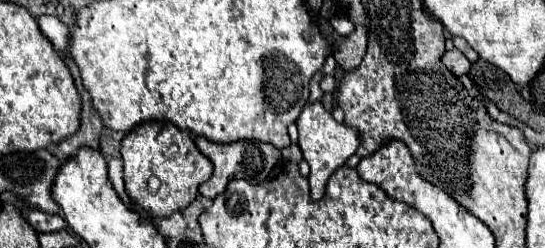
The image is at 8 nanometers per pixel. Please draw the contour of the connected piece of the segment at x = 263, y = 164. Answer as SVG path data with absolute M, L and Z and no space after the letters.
M197 137L195 139L197 147L201 149L201 153L205 153L211 163L215 165L215 171L211 175L209 181L205 181L199 187L199 193L203 197L217 197L219 193L223 193L227 189L227 183L237 175L237 179L247 179L251 181L251 173L253 173L253 183L261 183L267 179L267 175L271 173L271 169L275 167L275 163L281 159L281 151L271 145L271 143L263 143L263 141L235 141L235 143L213 143L207 141L205 137Z

